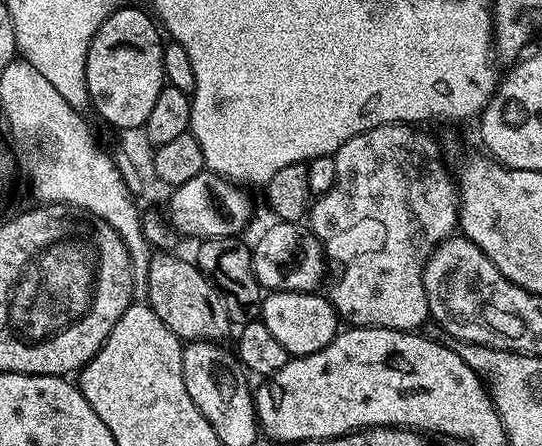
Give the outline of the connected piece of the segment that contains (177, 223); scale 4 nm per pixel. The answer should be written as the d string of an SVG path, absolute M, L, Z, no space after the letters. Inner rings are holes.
M202 172L199 176L191 176L187 184L176 187L167 203L167 222L177 234L186 238L197 238L204 240L207 238L231 238L240 235L241 229L253 218L253 202L248 198L246 191L242 187L229 182L226 178L221 178L217 174Z

